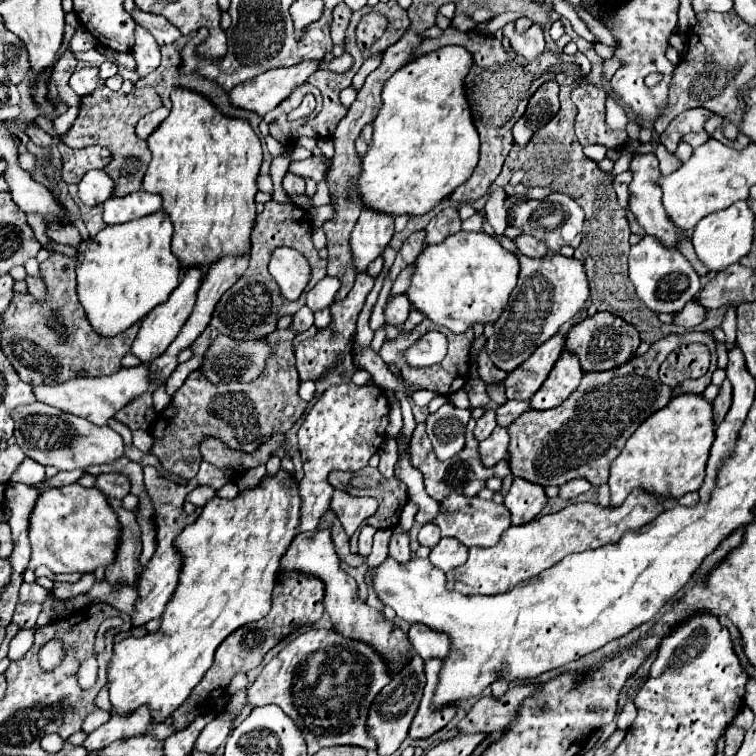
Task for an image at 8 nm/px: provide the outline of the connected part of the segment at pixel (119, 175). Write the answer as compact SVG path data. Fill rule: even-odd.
M149 85L139 87L139 89L135 87L131 93L111 91L109 87L95 89L93 93L81 97L79 117L75 119L73 127L61 137L61 141L73 149L83 149L89 145L101 145L101 147L109 149L113 155L113 161L103 171L115 181L113 195L125 197L127 193L141 189L141 179L145 177L145 171L147 171L147 165L151 159L147 141L141 141L135 135L135 125L143 115L151 113L159 105L161 105L161 97ZM127 159L129 159L129 165L127 165Z

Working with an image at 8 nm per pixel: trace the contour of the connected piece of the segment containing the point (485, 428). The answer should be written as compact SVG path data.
M487 409L485 411L485 415L481 417L481 419L477 419L477 427L475 427L475 437L479 439L479 441L483 441L485 437L489 437L491 435L491 431L495 429L495 411L491 411L491 409Z

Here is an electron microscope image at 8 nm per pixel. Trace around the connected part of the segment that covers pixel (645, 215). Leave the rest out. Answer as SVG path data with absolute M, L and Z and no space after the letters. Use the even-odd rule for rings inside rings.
M635 153L629 163L629 171L633 173L633 181L629 185L629 209L635 215L637 223L647 231L647 235L655 235L667 247L675 247L677 229L673 227L673 223L669 223L669 217L665 215L665 207L661 207L661 189L657 185L659 161L657 161L655 153L643 153L643 155Z

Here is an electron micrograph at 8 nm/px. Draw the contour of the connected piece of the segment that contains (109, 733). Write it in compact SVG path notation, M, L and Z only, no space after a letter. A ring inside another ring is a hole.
M139 707L131 711L131 715L111 715L107 723L103 723L97 731L93 731L83 747L87 751L97 751L111 745L117 739L137 737L137 735L151 735L155 739L167 739L173 733L170 722L154 723L149 715L149 707Z

